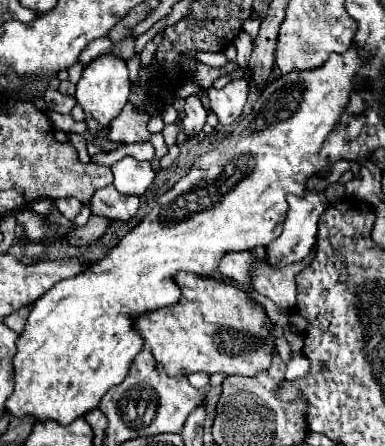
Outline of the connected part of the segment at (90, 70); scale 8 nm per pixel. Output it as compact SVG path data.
M102 54L84 68L82 78L76 84L76 96L74 98L86 114L86 126L88 126L90 136L98 136L98 132L108 128L108 124L126 106L128 94L130 94L130 82L128 82L128 68L126 68L124 60L120 60L112 54Z

